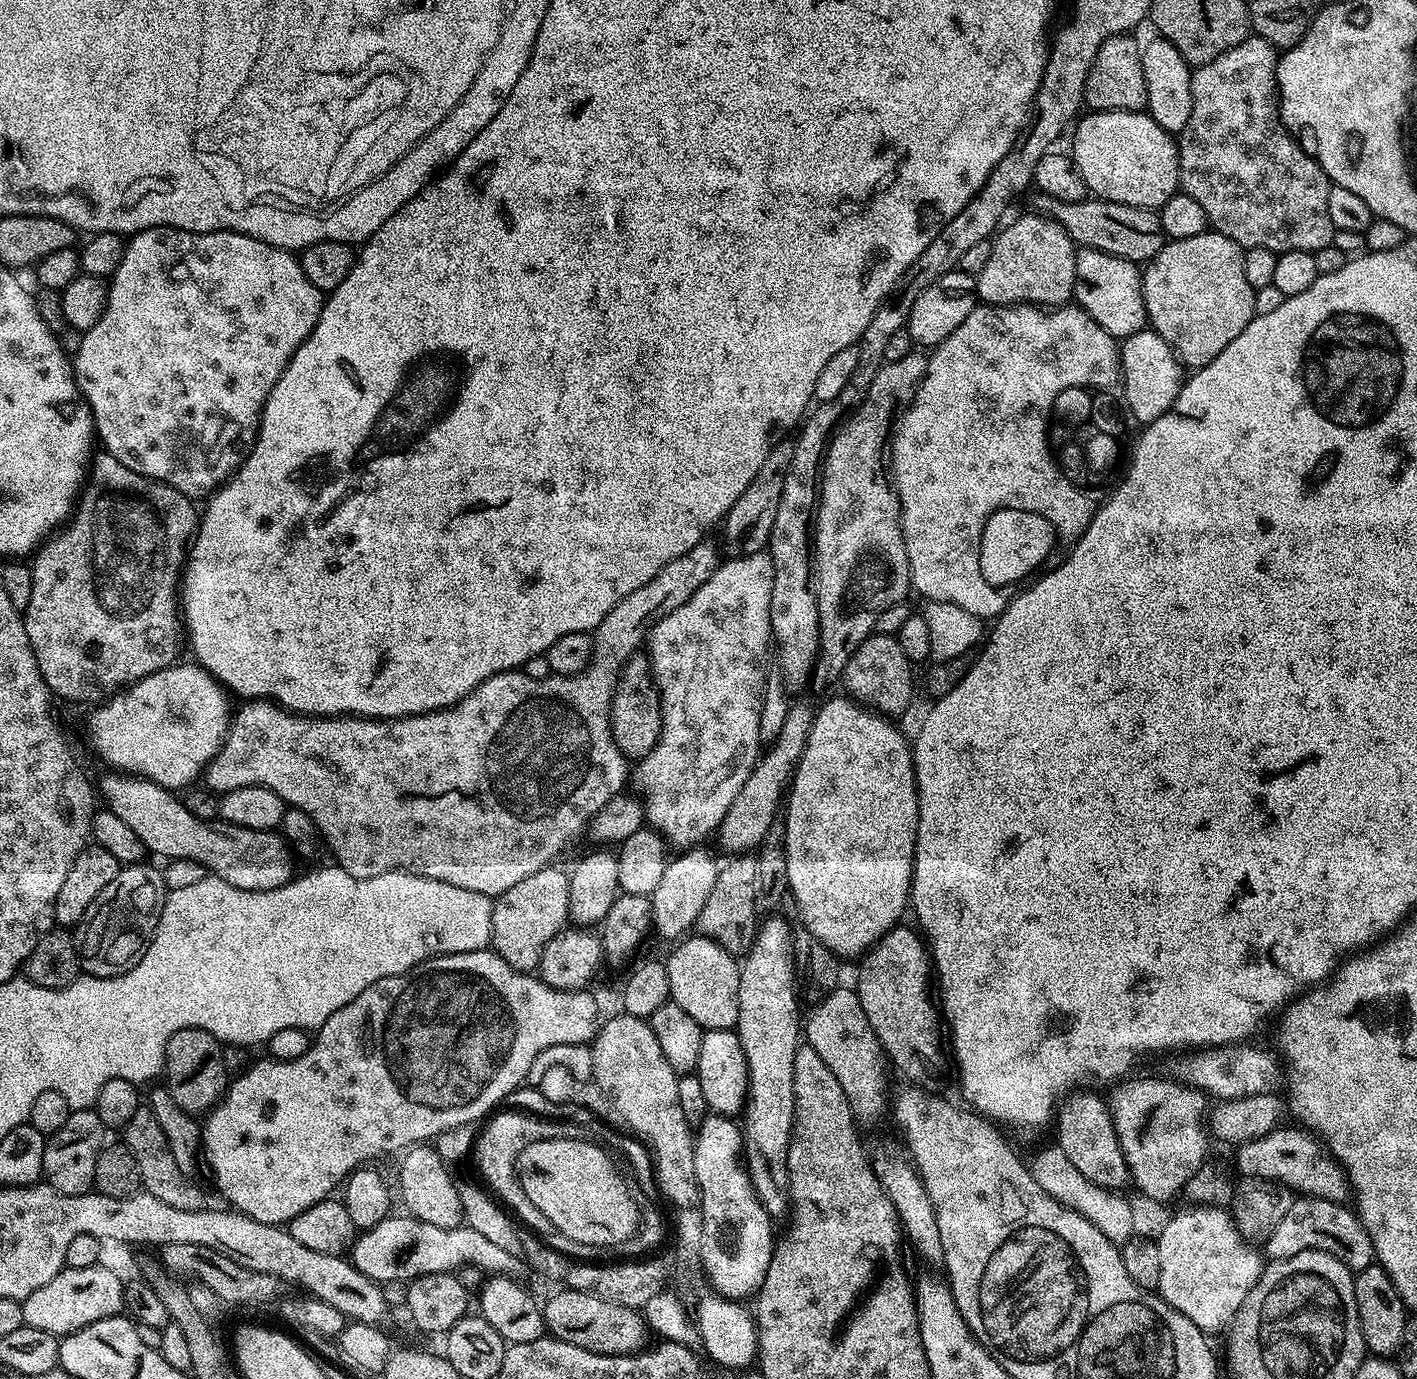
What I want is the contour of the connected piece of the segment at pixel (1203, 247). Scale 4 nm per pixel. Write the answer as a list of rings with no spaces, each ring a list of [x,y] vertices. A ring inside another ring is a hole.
[[[1209,230],[1194,234],[1194,238],[1168,240],[1160,253],[1147,261],[1142,279],[1148,324],[1174,349],[1181,365],[1188,370],[1204,368],[1214,362],[1214,358],[1218,358],[1218,354],[1222,354],[1222,350],[1226,350],[1226,346],[1230,346],[1230,342],[1234,342],[1257,316],[1256,289],[1246,282],[1244,249],[1221,232]]]

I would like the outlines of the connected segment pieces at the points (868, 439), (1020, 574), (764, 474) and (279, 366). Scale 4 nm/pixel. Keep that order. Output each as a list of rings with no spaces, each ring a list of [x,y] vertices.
[[[913,350],[906,354],[906,358],[890,360],[880,365],[878,374],[874,374],[874,382],[870,382],[870,390],[866,390],[866,398],[856,407],[855,412],[844,421],[836,430],[836,435],[828,443],[828,452],[824,456],[824,473],[820,483],[820,505],[816,515],[814,529],[814,587],[816,590],[816,605],[818,606],[818,618],[820,619],[820,655],[816,657],[814,669],[815,679],[839,681],[844,675],[846,662],[850,662],[850,654],[858,650],[865,638],[873,635],[878,614],[882,610],[890,610],[890,606],[905,603],[904,595],[912,588],[912,575],[910,574],[910,558],[906,554],[906,542],[902,534],[902,522],[900,521],[900,495],[896,492],[896,485],[890,475],[892,467],[892,438],[894,425],[897,423],[898,414],[903,413],[906,405],[914,398],[922,378],[926,374],[928,356],[923,351]]]
[[[1009,505],[1006,507],[1004,514],[997,514],[990,517],[984,524],[983,534],[980,535],[980,546],[979,546],[979,573],[982,574],[982,578],[989,582],[990,585],[996,587],[1008,588],[1010,584],[1014,584],[1026,577],[1030,572],[1034,571],[1050,554],[1054,542],[1057,543],[1058,537],[1056,530],[1052,524],[1052,517],[1049,517],[1045,512],[1038,512],[1036,508],[1017,508],[1016,505]]]
[[[785,438],[775,444],[770,454],[766,454],[766,462],[762,462],[762,467],[758,474],[754,474],[750,486],[742,490],[742,498],[734,502],[734,506],[724,517],[724,540],[728,543],[732,556],[749,556],[767,549],[768,539],[774,530],[774,517],[778,515],[778,502],[782,502],[782,486],[786,486],[786,470],[790,470],[790,462],[794,462],[794,443]]]
[[[147,228],[146,230],[135,233],[125,243],[122,262],[118,266],[116,273],[110,277],[108,301],[106,302],[106,310],[102,314],[102,318],[98,318],[98,322],[94,322],[94,326],[90,326],[90,330],[84,333],[82,346],[74,354],[76,387],[79,395],[83,396],[86,403],[88,403],[88,408],[92,412],[92,419],[96,426],[96,435],[99,443],[104,443],[103,451],[107,455],[118,458],[118,462],[122,462],[122,466],[130,466],[130,470],[134,470],[138,474],[149,476],[152,480],[160,480],[163,484],[168,484],[174,490],[181,492],[183,496],[197,498],[196,496],[205,495],[204,497],[207,497],[209,494],[215,492],[240,467],[240,463],[242,463],[244,457],[247,456],[248,451],[252,448],[257,434],[260,433],[260,416],[264,412],[266,398],[270,394],[270,390],[274,390],[278,378],[282,378],[282,374],[286,370],[290,358],[298,350],[298,346],[302,346],[302,342],[314,330],[314,326],[322,314],[322,306],[324,305],[325,299],[325,293],[320,292],[318,286],[314,286],[314,282],[310,282],[310,278],[306,278],[299,259],[287,248],[275,248],[258,238],[250,238],[249,236],[242,235],[240,232],[187,232],[181,228]]]

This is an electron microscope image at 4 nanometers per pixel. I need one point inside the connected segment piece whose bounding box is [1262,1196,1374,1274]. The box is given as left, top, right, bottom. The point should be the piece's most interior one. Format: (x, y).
(1310, 1224)

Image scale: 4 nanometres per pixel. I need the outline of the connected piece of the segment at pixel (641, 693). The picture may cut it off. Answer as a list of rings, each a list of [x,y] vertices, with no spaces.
[[[637,650],[620,669],[620,680],[612,695],[612,737],[626,758],[644,757],[660,737],[660,694],[643,651]]]

